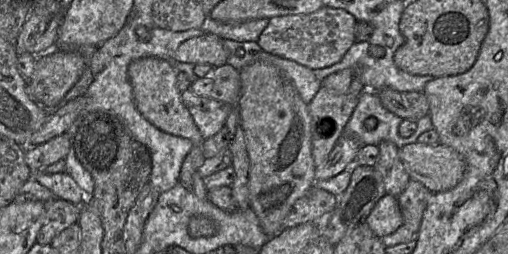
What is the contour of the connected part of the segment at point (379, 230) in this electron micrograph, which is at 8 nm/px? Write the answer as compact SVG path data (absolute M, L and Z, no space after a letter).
M384 195L373 207L365 222L379 238L395 232L404 224L397 198Z

